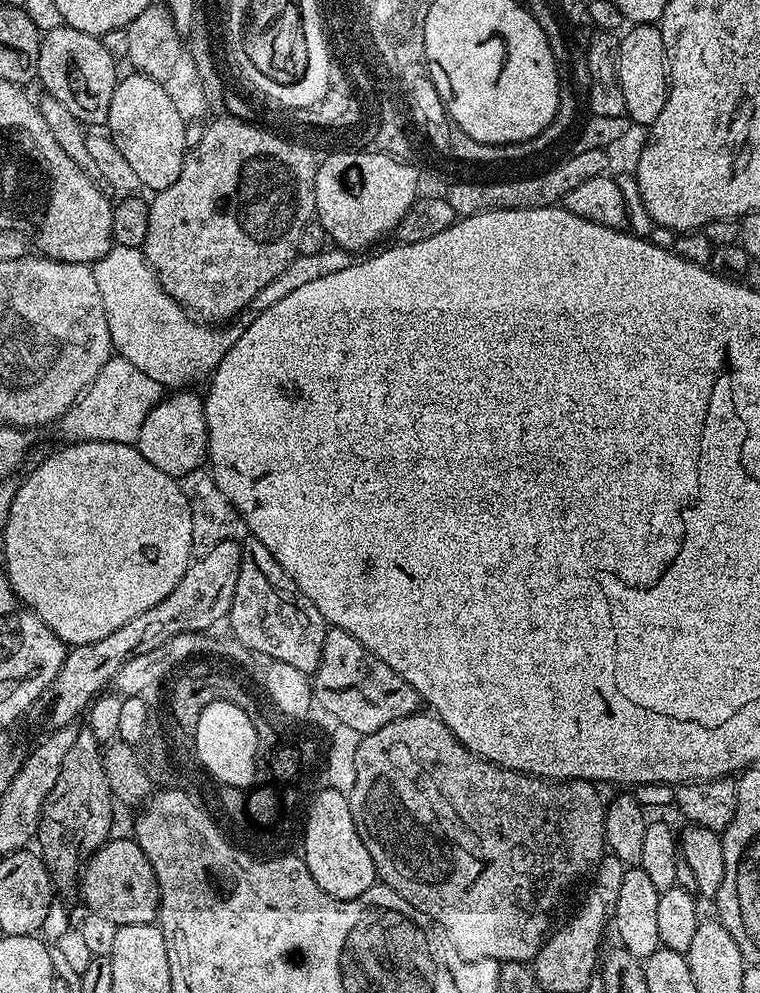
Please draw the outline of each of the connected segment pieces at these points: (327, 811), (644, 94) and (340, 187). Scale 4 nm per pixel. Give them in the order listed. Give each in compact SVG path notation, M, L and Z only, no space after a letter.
M343 792L323 797L312 808L312 825L306 829L306 859L312 864L316 886L336 892L339 900L353 900L377 883L376 867L354 826L347 795Z
M637 24L620 36L616 73L622 86L629 121L633 125L653 124L658 114L662 114L662 106L666 106L668 97L668 61L664 59L664 39L656 24Z
M386 153L377 155L335 155L319 161L316 178L316 214L315 219L326 230L329 241L335 247L351 254L364 254L375 249L383 236L392 236L418 199L420 176L412 164L403 164L403 159Z

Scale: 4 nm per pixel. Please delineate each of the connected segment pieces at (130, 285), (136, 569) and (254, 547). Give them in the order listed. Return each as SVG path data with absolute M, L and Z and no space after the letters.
M121 244L113 245L113 248L111 248L103 258L94 263L92 273L98 285L98 294L102 294L103 309L106 310L106 324L110 326L110 338L112 339L112 347L115 355L126 358L126 362L130 362L130 366L138 366L138 370L142 370L142 374L146 374L146 378L154 378L154 382L158 382L161 389L184 390L189 386L196 386L192 384L198 383L199 380L201 380L201 382L207 381L212 373L216 371L217 366L222 362L226 350L230 350L230 346L234 346L234 342L238 342L242 331L239 323L232 322L227 326L213 326L207 322L201 322L199 319L192 317L176 300L170 298L170 296L162 290L162 286L156 278L156 273L149 266L143 251L139 248L122 246Z
M82 440L79 442L68 442L63 445L61 452L48 456L28 477L20 480L20 489L14 495L13 504L10 506L10 514L2 529L4 535L4 568L3 575L7 576L12 593L16 599L28 608L54 634L65 646L77 644L89 644L98 642L98 638L106 638L106 634L114 634L118 626L126 626L130 618L138 618L150 606L158 606L174 586L186 574L189 564L194 559L192 551L192 523L190 522L190 502L186 502L186 494L182 494L180 482L177 477L162 474L158 466L150 466L146 458L135 446L114 442L113 440Z
M244 539L239 541L242 562L226 624L232 627L237 642L245 644L249 653L259 654L269 661L287 662L297 670L314 674L322 662L322 646L328 633L324 616L318 606L298 590L290 574L282 570L274 554L270 554L262 542Z

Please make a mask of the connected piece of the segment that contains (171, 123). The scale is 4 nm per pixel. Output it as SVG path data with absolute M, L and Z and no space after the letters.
M131 75L125 80L124 77L117 79L116 89L110 98L106 132L116 143L118 150L122 150L122 155L126 158L126 162L130 162L134 174L138 174L141 185L145 189L152 188L153 193L158 193L166 190L166 186L174 186L174 182L178 182L178 174L182 174L182 162L186 155L184 146L186 120L181 109L180 112L176 109L171 94L164 89L165 85L161 81L152 80L149 76Z

